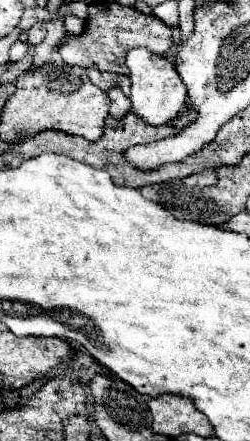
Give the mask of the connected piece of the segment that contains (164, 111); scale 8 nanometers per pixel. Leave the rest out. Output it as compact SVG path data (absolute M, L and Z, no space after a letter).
M131 49L127 53L127 67L129 67L129 77L131 77L131 103L133 103L133 111L147 123L151 125L165 125L169 121L173 121L187 105L187 91L185 91L185 83L181 81L181 77L175 71L175 65L163 57L157 55L149 49Z

